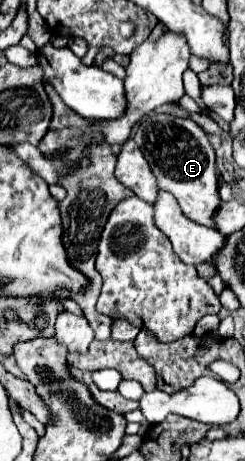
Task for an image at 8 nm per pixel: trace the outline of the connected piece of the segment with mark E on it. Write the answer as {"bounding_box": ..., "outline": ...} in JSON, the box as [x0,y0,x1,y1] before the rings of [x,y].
{"bounding_box":[133,113,221,227],"outline":[[[153,113],[139,123],[133,141],[139,145],[145,159],[149,161],[151,171],[157,177],[157,185],[177,199],[183,215],[201,225],[215,227],[211,217],[221,205],[221,199],[217,187],[215,151],[209,143],[207,133],[193,119]]]}

